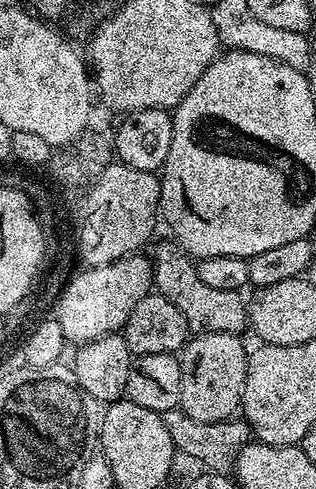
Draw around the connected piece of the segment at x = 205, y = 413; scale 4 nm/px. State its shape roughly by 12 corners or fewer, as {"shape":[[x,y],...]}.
{"shape":[[188,337],[178,409],[198,422],[240,413],[248,347]]}

